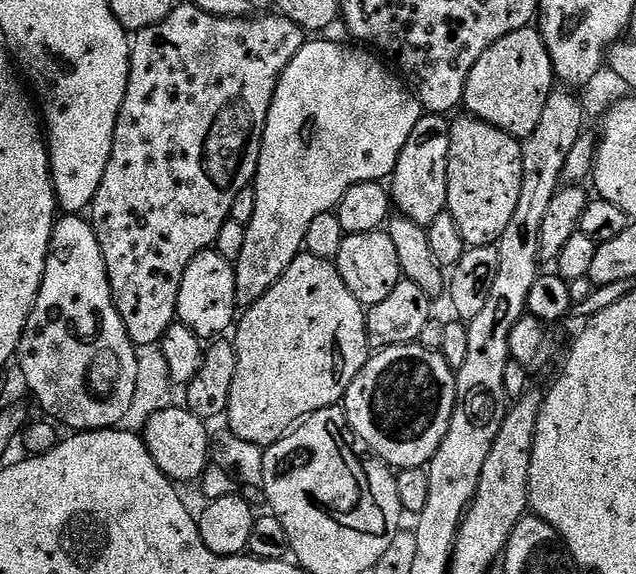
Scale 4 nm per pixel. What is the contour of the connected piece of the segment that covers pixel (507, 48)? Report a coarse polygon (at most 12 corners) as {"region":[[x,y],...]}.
{"region":[[537,28],[492,43],[466,80],[469,116],[525,139],[555,88]]}

